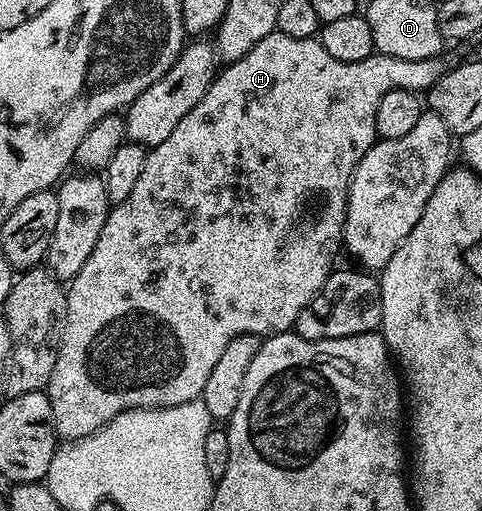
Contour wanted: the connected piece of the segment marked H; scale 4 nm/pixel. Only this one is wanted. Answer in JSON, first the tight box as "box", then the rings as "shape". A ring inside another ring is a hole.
{"box":[46,30,443,441],"shape":[[[276,30],[269,33],[269,37],[261,37],[261,41],[257,41],[257,45],[245,53],[245,57],[226,64],[216,74],[205,97],[201,97],[201,101],[197,101],[197,105],[193,105],[193,109],[181,117],[181,122],[177,129],[173,129],[173,133],[169,133],[169,138],[148,150],[145,169],[141,169],[141,177],[137,177],[133,193],[129,193],[125,201],[112,206],[111,212],[107,214],[105,229],[101,229],[101,237],[97,237],[93,253],[89,253],[89,261],[81,265],[81,273],[77,273],[77,277],[69,280],[66,288],[67,315],[61,320],[59,352],[46,389],[56,436],[63,441],[83,439],[126,411],[140,407],[185,405],[185,401],[193,401],[202,396],[205,381],[209,381],[209,373],[213,373],[213,365],[217,365],[221,352],[225,350],[225,345],[229,345],[229,341],[233,341],[233,337],[270,337],[290,332],[301,309],[305,309],[305,305],[317,297],[321,285],[325,285],[336,266],[335,254],[341,251],[351,178],[361,157],[365,157],[365,153],[369,153],[371,146],[377,142],[375,122],[381,97],[393,89],[416,93],[430,91],[433,84],[443,76],[443,61],[439,57],[425,61],[405,61],[401,57],[378,53],[365,57],[365,61],[337,61],[337,57],[332,57],[321,46],[318,38],[289,37]]]}

